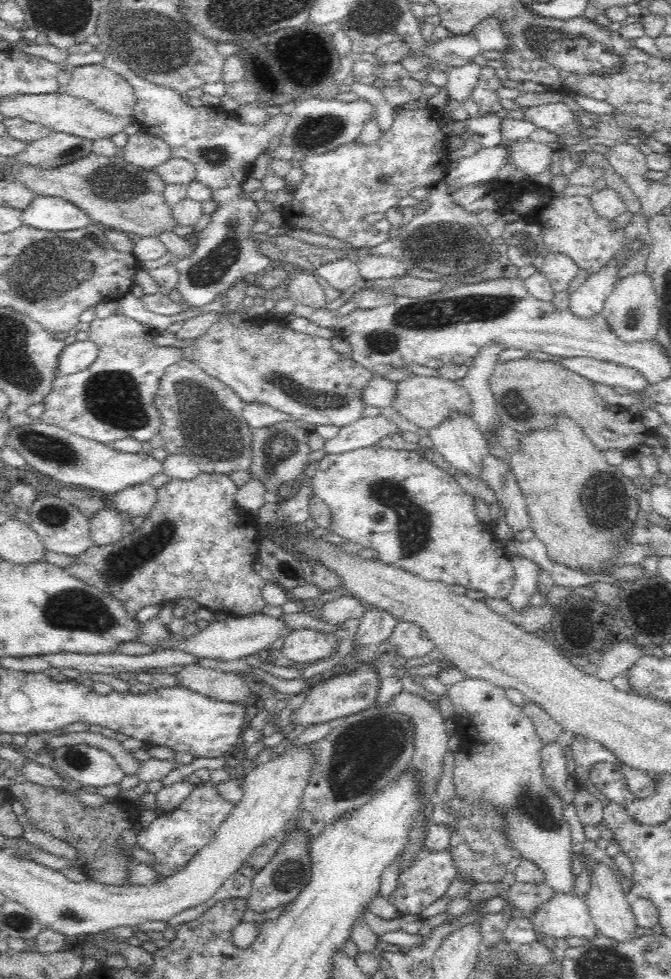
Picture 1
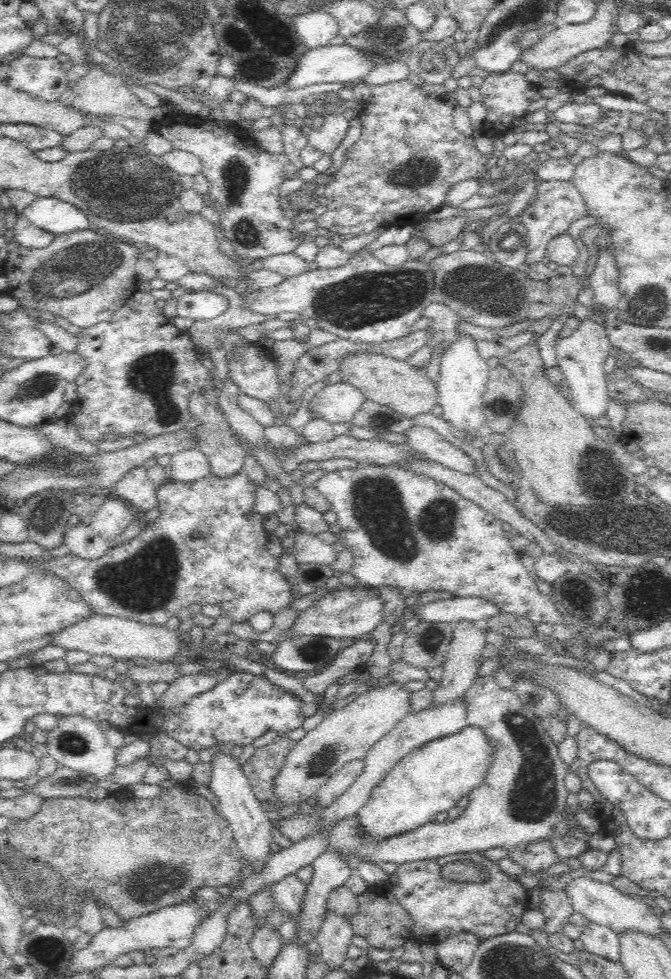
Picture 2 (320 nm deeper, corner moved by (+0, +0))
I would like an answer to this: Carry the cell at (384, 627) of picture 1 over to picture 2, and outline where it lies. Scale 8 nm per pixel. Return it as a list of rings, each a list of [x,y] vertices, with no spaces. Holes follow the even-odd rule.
[[[480,597],[458,598],[439,600],[431,604],[423,604],[416,610],[420,621],[428,622],[458,622],[458,620],[470,620],[472,622],[485,623],[489,618],[504,613],[496,604]]]

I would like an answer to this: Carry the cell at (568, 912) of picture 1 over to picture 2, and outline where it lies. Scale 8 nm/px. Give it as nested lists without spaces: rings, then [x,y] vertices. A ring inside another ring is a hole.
[[[590,923],[581,928],[585,951],[608,961],[621,962],[620,938],[610,928]]]

